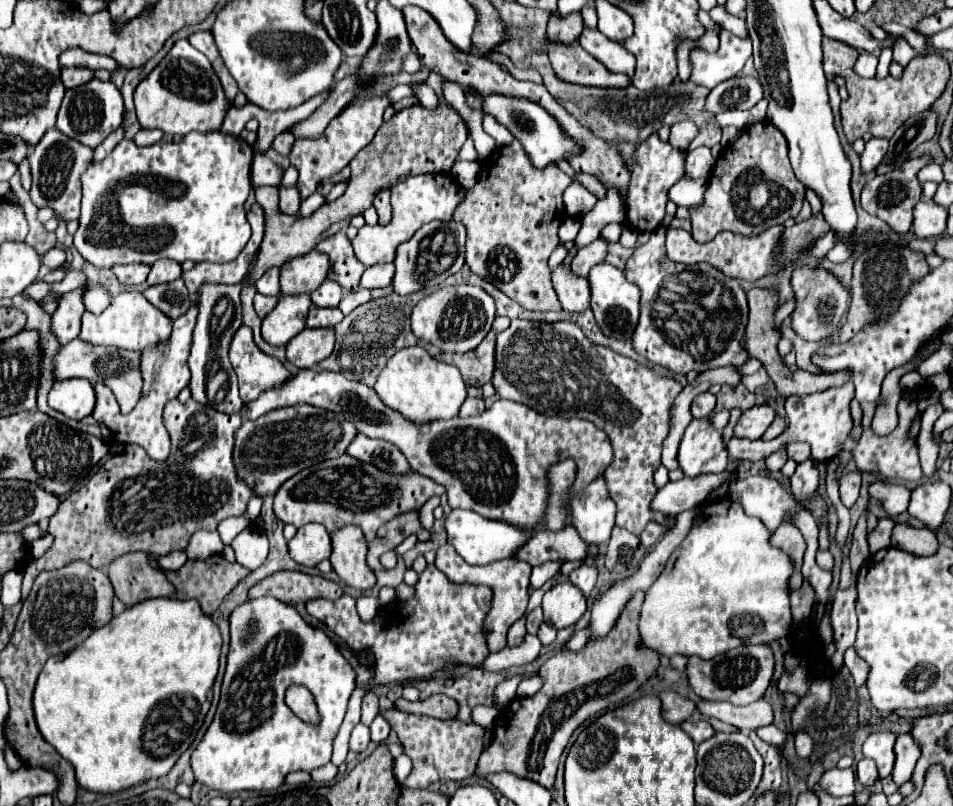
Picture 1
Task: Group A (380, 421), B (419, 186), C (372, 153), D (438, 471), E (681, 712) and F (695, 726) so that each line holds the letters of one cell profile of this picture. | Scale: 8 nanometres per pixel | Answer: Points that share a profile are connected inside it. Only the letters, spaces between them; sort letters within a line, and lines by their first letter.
A D
B
C
E
F

